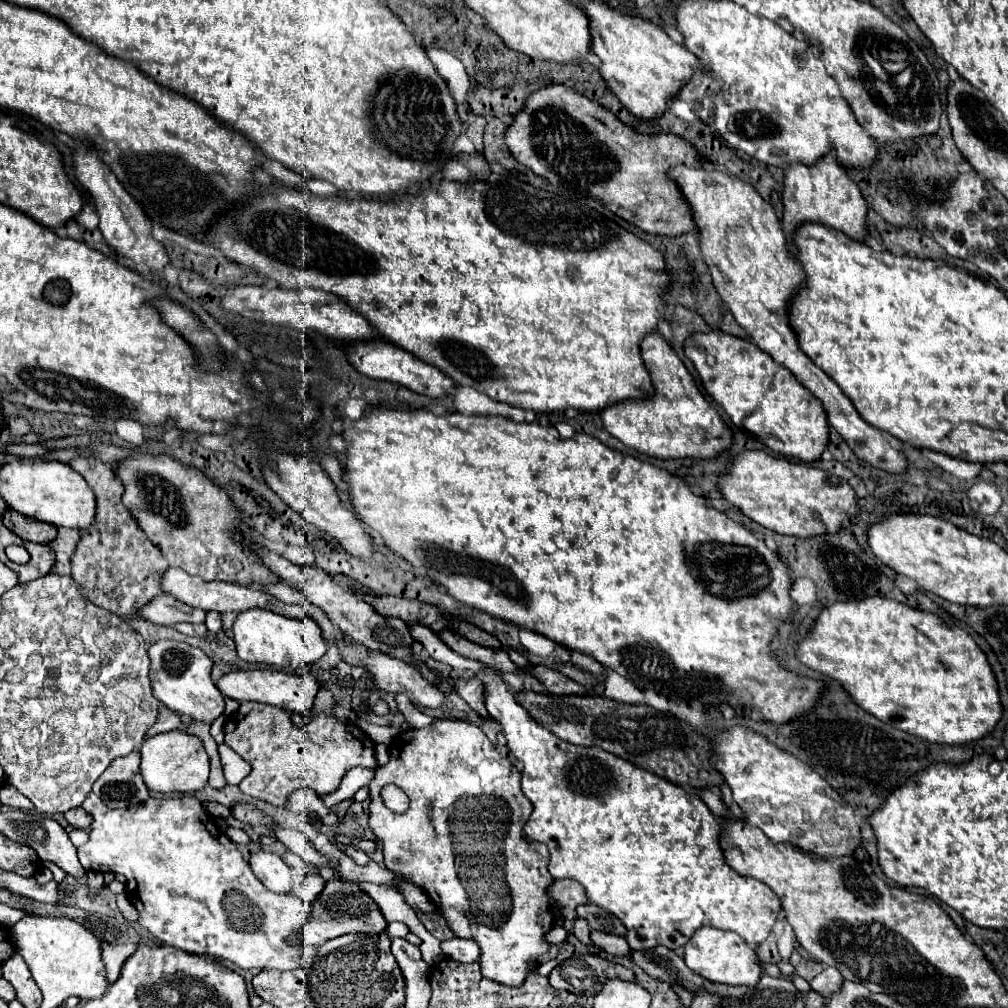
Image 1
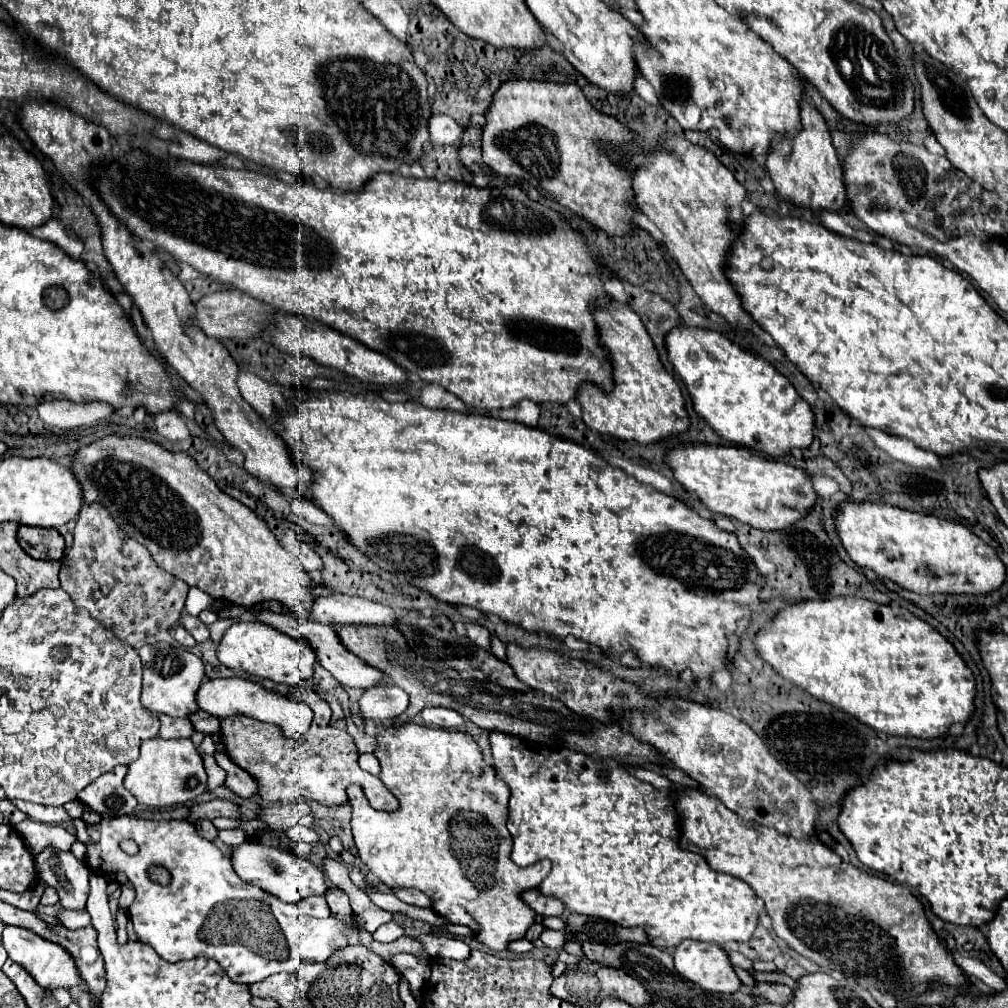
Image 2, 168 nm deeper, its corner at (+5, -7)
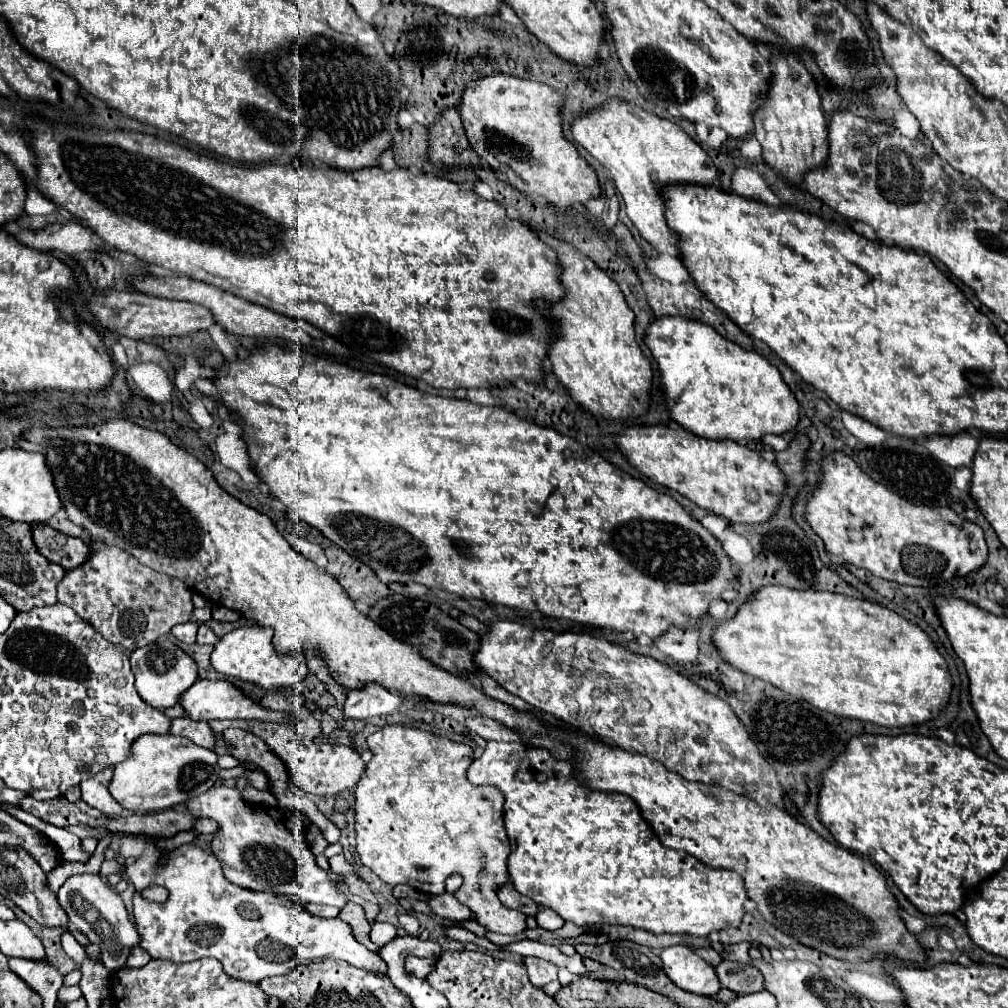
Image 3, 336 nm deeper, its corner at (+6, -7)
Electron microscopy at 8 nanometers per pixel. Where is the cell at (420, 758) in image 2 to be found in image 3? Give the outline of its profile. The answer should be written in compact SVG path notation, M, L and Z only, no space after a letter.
M385 725L381 729L377 729L375 733L371 733L367 737L367 745L373 753L373 759L367 763L367 769L365 769L365 775L359 779L355 791L353 791L353 797L355 797L355 831L357 831L357 853L359 853L359 859L365 867L369 867L373 873L377 873L385 883L389 885L409 885L421 893L427 893L427 895L441 895L445 893L445 879L451 875L451 873L459 873L463 875L463 885L453 893L459 903L463 903L465 907L469 907L469 911L473 913L473 919L485 927L485 929L493 929L493 931L501 931L501 933L507 933L507 935L517 935L525 929L525 915L521 911L513 911L513 909L507 909L499 897L497 897L497 891L511 883L511 877L509 877L509 869L507 869L507 857L509 857L509 839L507 839L507 831L505 831L505 825L503 825L503 793L493 787L493 785L473 785L469 783L467 779L467 769L469 765L473 763L473 749L465 743L455 743L451 739L445 739L445 737L437 737L429 731L423 731L423 729L415 729L415 727L405 727L405 725Z

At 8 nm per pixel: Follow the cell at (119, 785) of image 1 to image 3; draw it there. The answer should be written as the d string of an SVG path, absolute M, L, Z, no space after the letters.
M105 769L93 775L93 779L81 783L81 801L99 809L105 815L117 817L123 813L123 805L117 803L117 799L113 799L113 795L109 793L111 779L113 779L113 769Z

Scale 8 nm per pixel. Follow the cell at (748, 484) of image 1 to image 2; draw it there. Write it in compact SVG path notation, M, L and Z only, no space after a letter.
M678 443L666 453L666 463L674 473L674 479L688 493L694 493L710 511L722 513L754 529L786 529L802 519L816 501L816 491L806 471L780 461L770 461L758 453L748 453L744 447Z

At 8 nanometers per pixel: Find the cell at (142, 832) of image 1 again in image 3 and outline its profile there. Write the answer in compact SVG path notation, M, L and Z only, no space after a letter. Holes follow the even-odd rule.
M125 835L119 839L119 855L123 859L135 857L135 863L127 867L127 877L135 885L133 895L133 915L135 925L139 931L139 947L145 949L151 959L167 959L173 963L187 963L197 961L203 957L215 957L221 961L225 973L233 979L241 979L247 983L259 983L265 977L271 975L283 975L293 971L301 961L315 961L315 959L343 959L355 967L363 967L367 971L379 971L387 973L387 965L379 955L373 955L367 951L361 943L355 941L351 927L341 919L321 919L307 913L303 905L293 903L287 897L279 897L269 891L251 891L243 889L231 881L225 879L219 859L213 853L207 853L203 847L195 843L181 845L169 853L169 861L165 867L159 867L157 861L161 857L161 847L153 841L153 837L147 835ZM161 885L169 891L169 897L165 903L153 903L141 897L139 891Z

